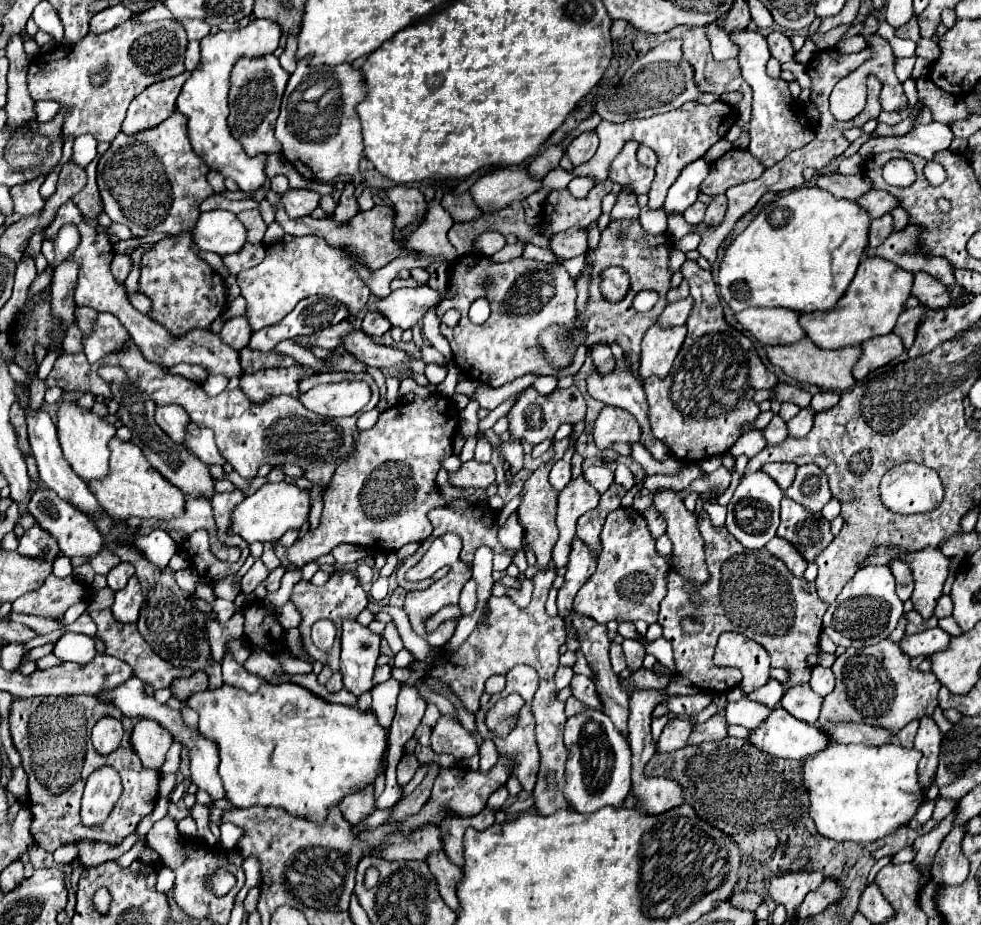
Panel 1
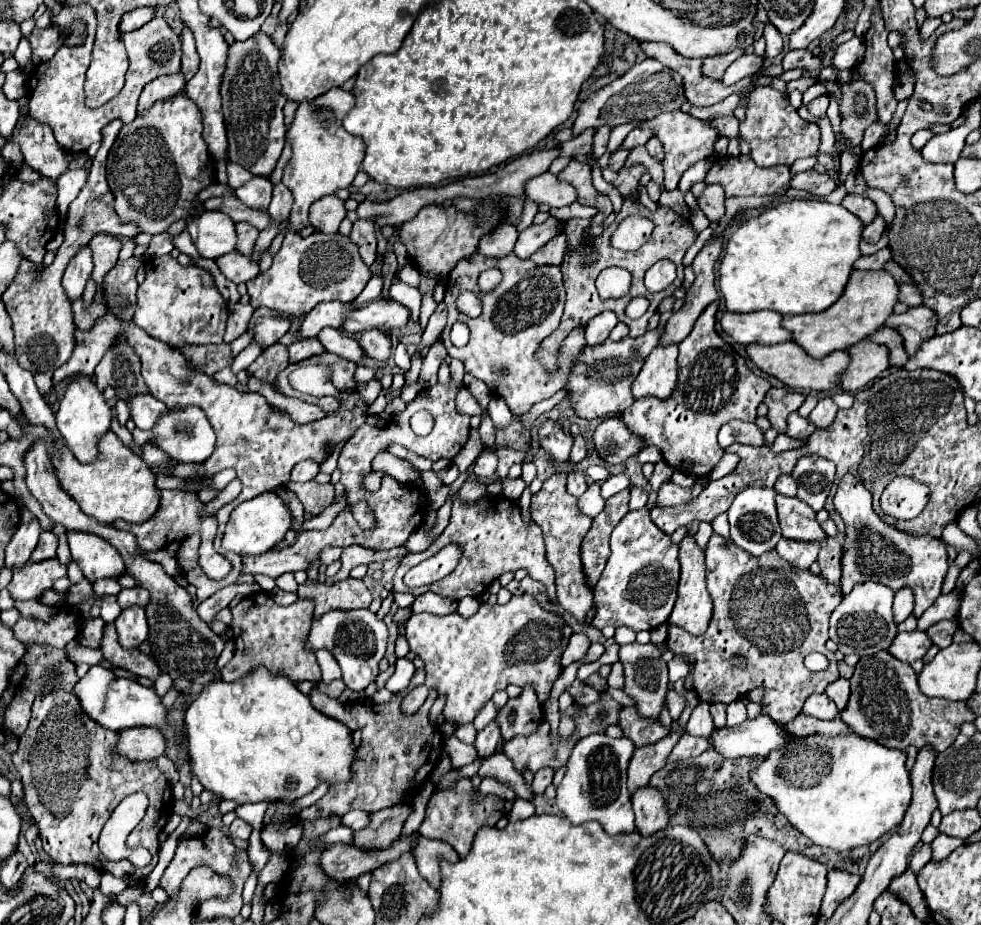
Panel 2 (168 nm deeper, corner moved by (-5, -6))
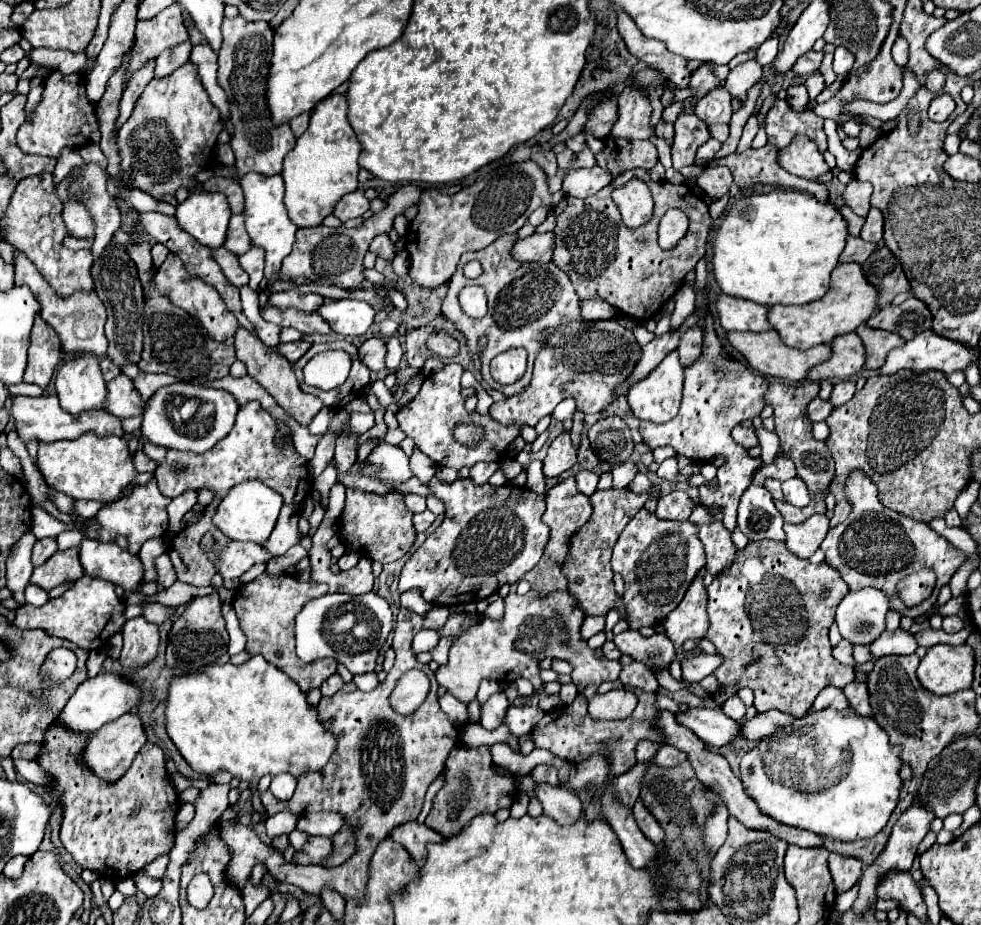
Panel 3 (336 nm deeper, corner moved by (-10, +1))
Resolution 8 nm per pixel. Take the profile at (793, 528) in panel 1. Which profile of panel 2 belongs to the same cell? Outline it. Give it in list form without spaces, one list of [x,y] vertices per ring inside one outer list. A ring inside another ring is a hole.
[[[778,494],[776,508],[784,538],[816,542],[816,544],[822,544],[828,538],[828,534],[822,530],[820,522],[816,520],[816,512],[798,498],[788,498]]]

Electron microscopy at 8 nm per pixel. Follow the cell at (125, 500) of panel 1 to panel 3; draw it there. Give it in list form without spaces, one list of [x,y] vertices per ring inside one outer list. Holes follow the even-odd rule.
[[[85,433],[79,439],[73,441],[53,441],[53,443],[43,443],[39,441],[39,451],[37,451],[37,467],[49,487],[55,487],[59,493],[65,493],[73,499],[95,499],[95,501],[115,501],[123,487],[127,487],[133,477],[137,475],[133,467],[133,457],[127,453],[127,439],[109,435],[109,437],[95,437],[93,433]]]

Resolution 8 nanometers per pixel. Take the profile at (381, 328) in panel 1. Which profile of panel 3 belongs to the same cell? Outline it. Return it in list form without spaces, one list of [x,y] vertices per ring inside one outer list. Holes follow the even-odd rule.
[[[371,337],[359,347],[359,359],[367,365],[369,371],[381,371],[385,367],[385,341],[381,337]]]

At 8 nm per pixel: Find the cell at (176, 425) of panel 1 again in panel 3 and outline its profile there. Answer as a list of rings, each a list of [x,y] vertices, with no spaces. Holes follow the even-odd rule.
[[[117,375],[107,383],[107,405],[105,409],[115,417],[141,417],[145,409],[145,401],[141,393],[135,389],[133,381],[125,375]]]

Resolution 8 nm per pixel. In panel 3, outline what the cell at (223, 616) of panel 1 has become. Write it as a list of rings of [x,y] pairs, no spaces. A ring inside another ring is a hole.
[[[223,605],[223,617],[225,617],[225,621],[227,621],[227,631],[229,631],[229,635],[231,635],[229,655],[235,655],[235,653],[239,653],[239,651],[245,649],[245,643],[247,643],[247,641],[245,641],[241,629],[239,629],[239,625],[237,625],[237,615],[235,615],[235,611],[233,611],[231,605]]]

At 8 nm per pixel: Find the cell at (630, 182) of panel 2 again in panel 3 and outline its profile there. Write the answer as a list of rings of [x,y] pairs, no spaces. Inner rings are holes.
[[[607,135],[603,143],[603,149],[595,153],[597,165],[611,169],[611,173],[615,175],[621,175],[623,171],[635,167],[649,171],[657,163],[657,149],[651,141],[627,141]]]

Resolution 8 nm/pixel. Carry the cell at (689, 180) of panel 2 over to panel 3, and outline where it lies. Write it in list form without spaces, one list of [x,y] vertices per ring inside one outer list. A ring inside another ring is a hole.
[[[709,139],[707,143],[703,143],[703,145],[697,149],[697,157],[699,157],[699,159],[711,159],[719,149],[721,149],[721,143],[719,143],[717,139]]]

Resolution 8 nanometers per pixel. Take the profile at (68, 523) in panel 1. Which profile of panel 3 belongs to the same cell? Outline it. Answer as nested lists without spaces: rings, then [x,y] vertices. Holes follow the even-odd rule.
[[[83,539],[81,565],[87,575],[111,581],[125,591],[139,591],[143,583],[143,563],[137,555],[121,549],[117,543],[99,543]]]

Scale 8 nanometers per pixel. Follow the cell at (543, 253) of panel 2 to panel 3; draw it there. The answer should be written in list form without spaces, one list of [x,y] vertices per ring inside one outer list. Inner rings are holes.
[[[535,233],[527,239],[517,239],[511,255],[515,257],[515,261],[537,261],[537,263],[547,263],[551,261],[551,253],[553,251],[553,233]]]

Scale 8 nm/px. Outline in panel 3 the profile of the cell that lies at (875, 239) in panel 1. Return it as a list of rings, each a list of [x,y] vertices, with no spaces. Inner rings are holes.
[[[871,209],[869,215],[865,217],[865,225],[861,229],[859,235],[863,241],[871,241],[871,243],[881,243],[883,239],[883,215],[879,209]]]

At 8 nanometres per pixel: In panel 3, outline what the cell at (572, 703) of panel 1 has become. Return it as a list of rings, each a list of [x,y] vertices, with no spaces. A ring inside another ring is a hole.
[[[641,741],[641,743],[637,745],[637,763],[649,763],[649,761],[653,759],[657,747],[659,747],[659,745],[655,745],[655,743],[651,743],[651,741]]]

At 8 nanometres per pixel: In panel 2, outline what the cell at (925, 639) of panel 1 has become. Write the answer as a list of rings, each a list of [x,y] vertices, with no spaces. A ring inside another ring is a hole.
[[[912,630],[912,632],[898,632],[898,636],[894,638],[888,652],[906,664],[912,664],[912,662],[920,660],[932,646],[934,644],[926,636],[926,632]]]

